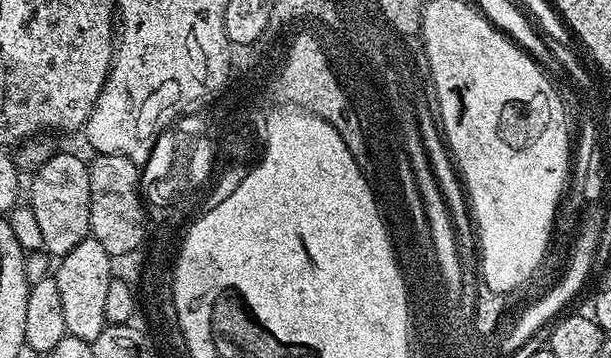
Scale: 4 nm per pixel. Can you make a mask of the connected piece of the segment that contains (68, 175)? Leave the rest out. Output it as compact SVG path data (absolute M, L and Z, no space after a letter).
M54 152L45 164L37 167L33 175L35 178L30 182L28 205L36 215L36 221L44 239L42 250L55 259L60 260L65 254L72 252L76 244L91 237L89 171L85 157L82 159L74 154Z

